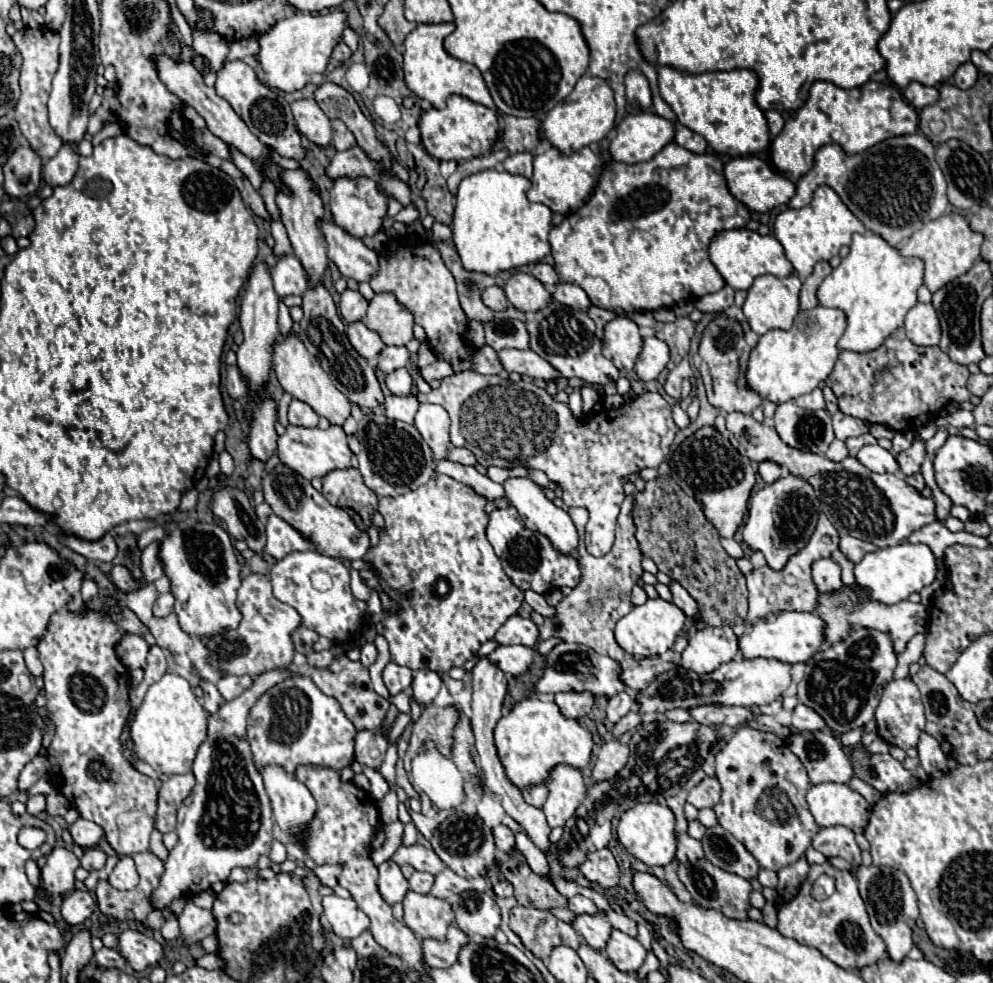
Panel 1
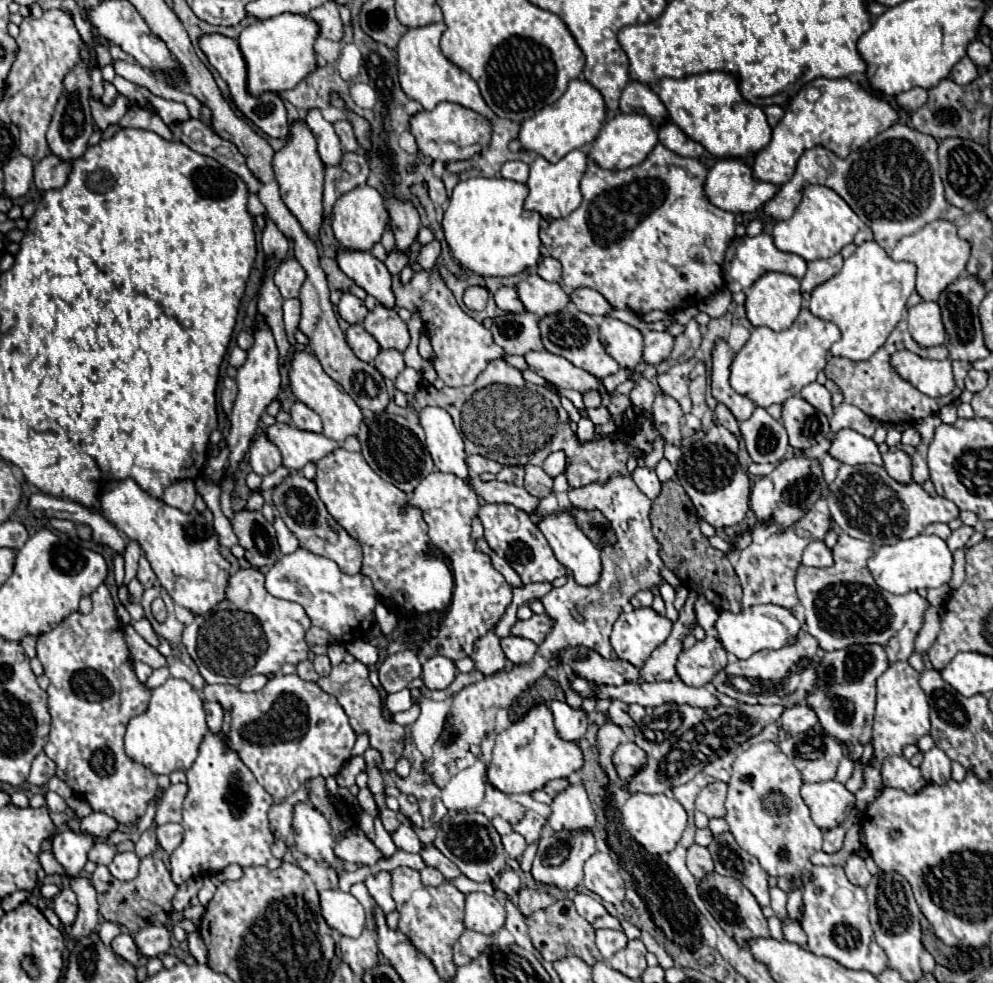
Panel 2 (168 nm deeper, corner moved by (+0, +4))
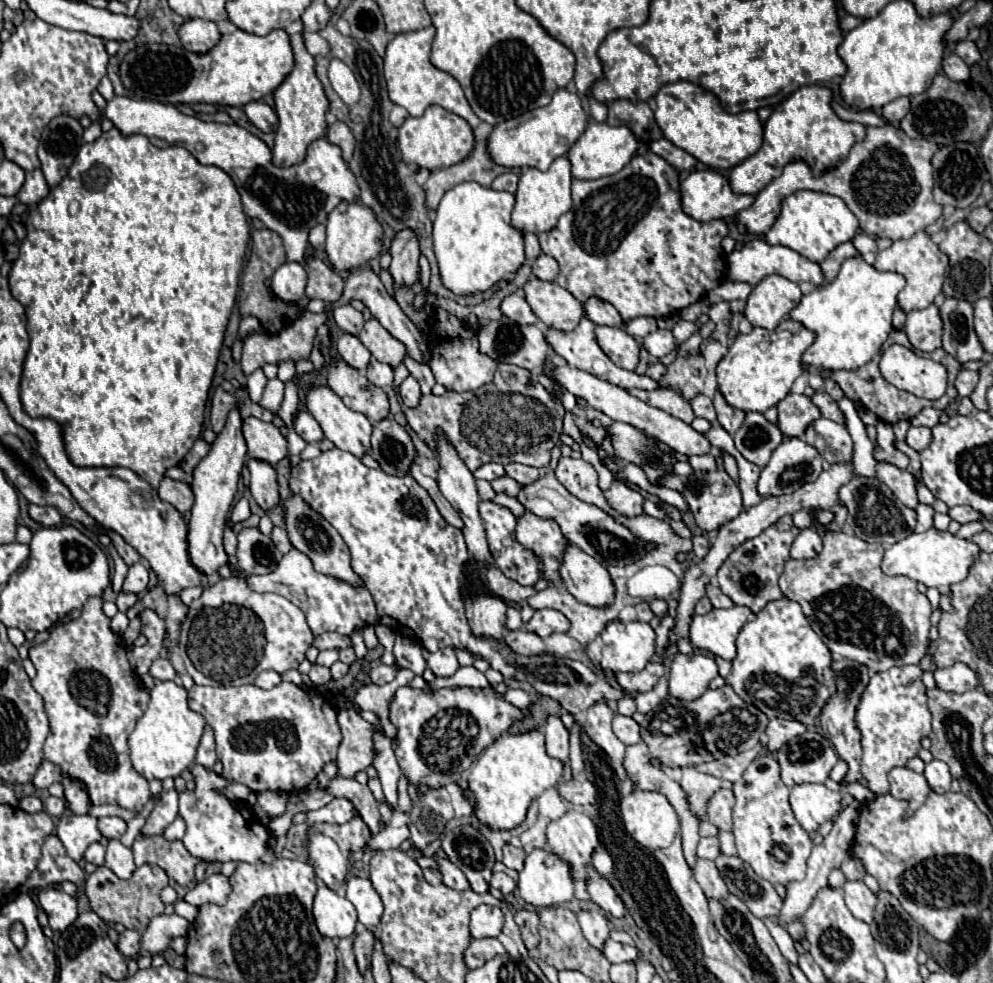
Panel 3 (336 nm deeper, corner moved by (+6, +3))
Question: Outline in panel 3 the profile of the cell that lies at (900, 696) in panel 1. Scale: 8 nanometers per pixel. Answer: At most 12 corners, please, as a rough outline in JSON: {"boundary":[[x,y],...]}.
{"boundary":[[922,668],[872,674],[854,720],[864,784],[922,748],[930,710]]}

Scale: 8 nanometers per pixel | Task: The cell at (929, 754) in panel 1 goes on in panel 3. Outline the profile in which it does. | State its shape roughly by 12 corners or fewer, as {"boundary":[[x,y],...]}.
{"boundary":[[944,762],[926,764],[924,776],[938,794],[950,792],[952,776]]}

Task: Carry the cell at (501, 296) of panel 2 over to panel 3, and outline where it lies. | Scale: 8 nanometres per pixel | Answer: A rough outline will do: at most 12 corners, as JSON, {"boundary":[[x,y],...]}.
{"boundary":[[522,294],[504,298],[502,314],[518,324],[538,320]]}

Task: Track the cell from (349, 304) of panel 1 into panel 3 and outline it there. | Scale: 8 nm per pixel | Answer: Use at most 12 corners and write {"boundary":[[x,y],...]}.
{"boundary":[[350,304],[334,308],[340,330],[358,336],[362,312]]}

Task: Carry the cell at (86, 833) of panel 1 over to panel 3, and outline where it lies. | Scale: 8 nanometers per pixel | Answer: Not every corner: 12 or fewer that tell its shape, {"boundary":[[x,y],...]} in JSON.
{"boundary":[[100,818],[102,836],[120,838],[126,832],[122,818]]}

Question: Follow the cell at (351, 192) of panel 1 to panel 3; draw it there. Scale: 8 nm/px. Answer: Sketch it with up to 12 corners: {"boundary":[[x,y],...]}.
{"boundary":[[360,202],[326,222],[326,256],[350,272],[382,250],[382,226]]}

